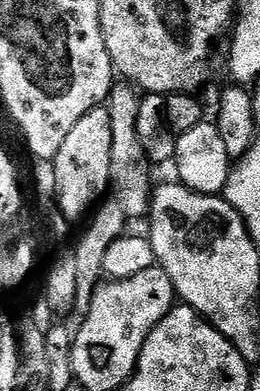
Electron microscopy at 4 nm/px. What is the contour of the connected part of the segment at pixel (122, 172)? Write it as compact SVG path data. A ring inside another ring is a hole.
M124 80L117 81L113 85L112 91L108 93L106 108L110 112L110 133L114 136L114 140L110 140L110 176L112 181L106 197L99 203L98 209L95 211L95 214L97 214L96 219L92 222L93 230L86 231L81 236L80 243L74 246L74 272L78 275L75 313L80 316L90 312L90 300L98 285L97 279L92 279L92 270L99 271L103 267L106 248L110 248L110 244L114 244L114 240L121 237L131 227L128 226L131 222L136 222L139 218L140 221L147 219L150 213L154 181L152 182L151 176L148 175L150 163L146 152L142 148L142 140L138 140L138 108L140 107L140 99L141 95L138 93L137 87Z

